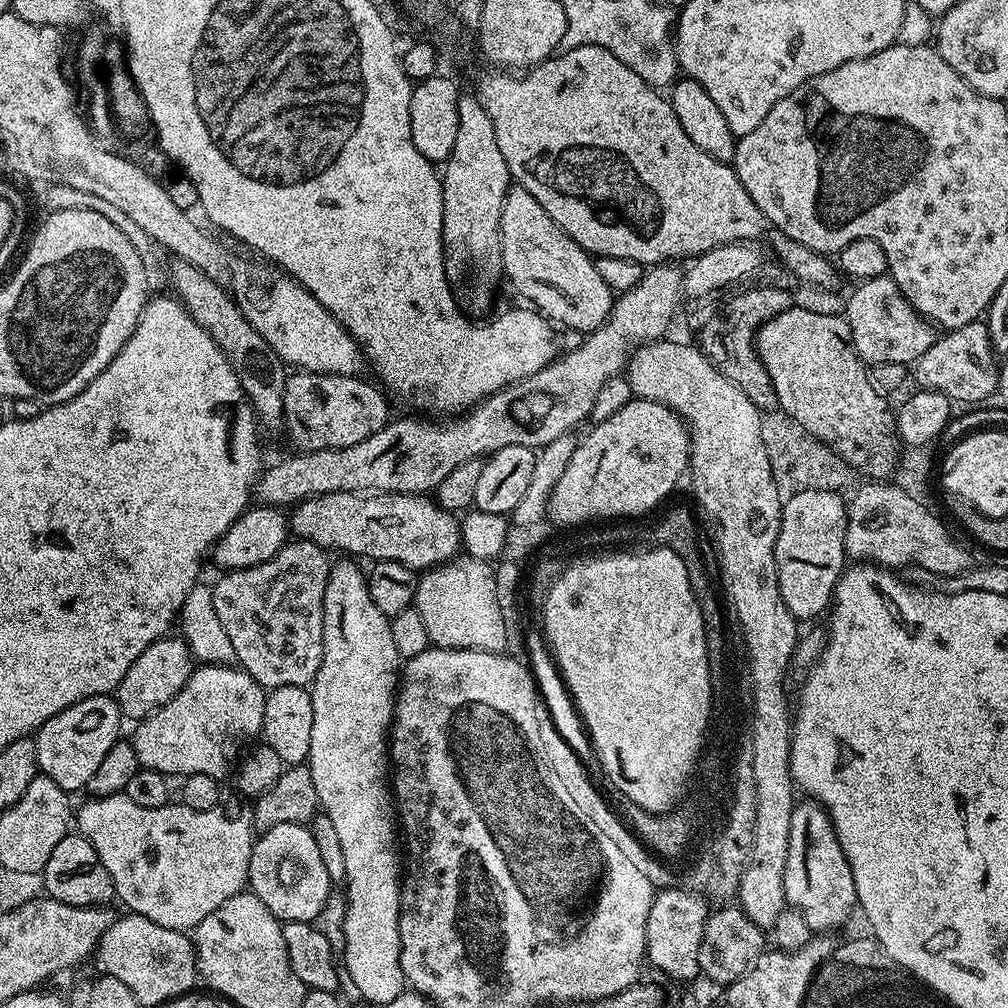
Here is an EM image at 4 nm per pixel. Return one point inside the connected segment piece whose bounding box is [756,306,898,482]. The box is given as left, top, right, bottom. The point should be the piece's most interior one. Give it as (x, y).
(822, 383)

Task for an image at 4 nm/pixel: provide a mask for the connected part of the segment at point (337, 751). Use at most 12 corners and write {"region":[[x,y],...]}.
{"region":[[328,569],[308,769],[342,858],[342,968],[406,990],[390,729],[402,661]]}

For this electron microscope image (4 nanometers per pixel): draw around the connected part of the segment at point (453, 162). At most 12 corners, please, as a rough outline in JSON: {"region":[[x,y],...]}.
{"region":[[479,95],[442,164],[444,269],[491,306],[513,184]]}

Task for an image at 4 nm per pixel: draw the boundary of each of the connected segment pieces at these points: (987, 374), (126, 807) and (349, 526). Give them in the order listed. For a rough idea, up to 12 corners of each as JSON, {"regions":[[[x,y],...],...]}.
{"regions":[[[987,323],[937,335],[921,389],[980,406],[1000,387]],[[92,796],[129,913],[187,933],[245,891],[247,815]],[[411,492],[313,494],[293,537],[427,570],[461,521]]]}

